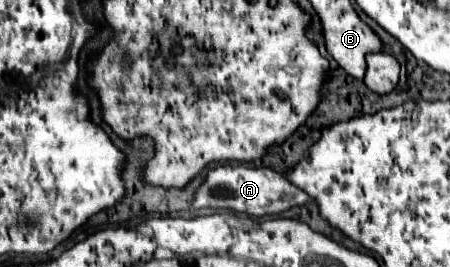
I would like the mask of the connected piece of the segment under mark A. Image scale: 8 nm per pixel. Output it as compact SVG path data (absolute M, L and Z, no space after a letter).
M246 164L219 165L208 172L206 182L198 188L194 208L218 208L218 210L234 210L248 216L266 216L278 214L292 206L304 206L312 198L288 182L288 178L270 168L248 168Z

